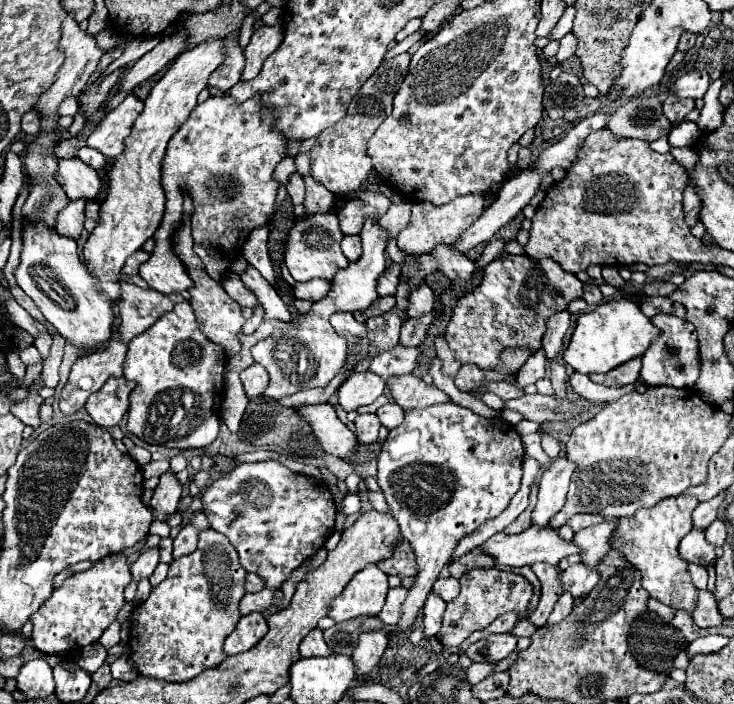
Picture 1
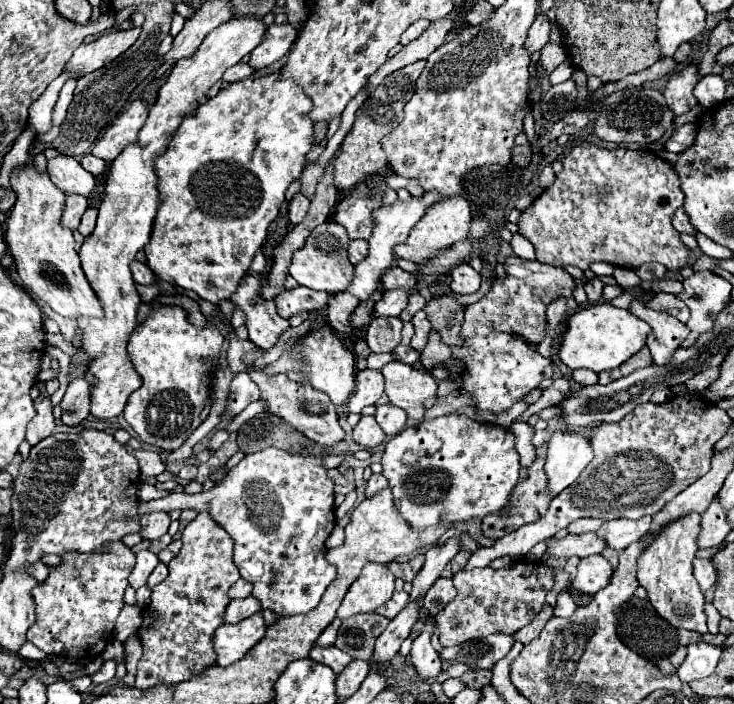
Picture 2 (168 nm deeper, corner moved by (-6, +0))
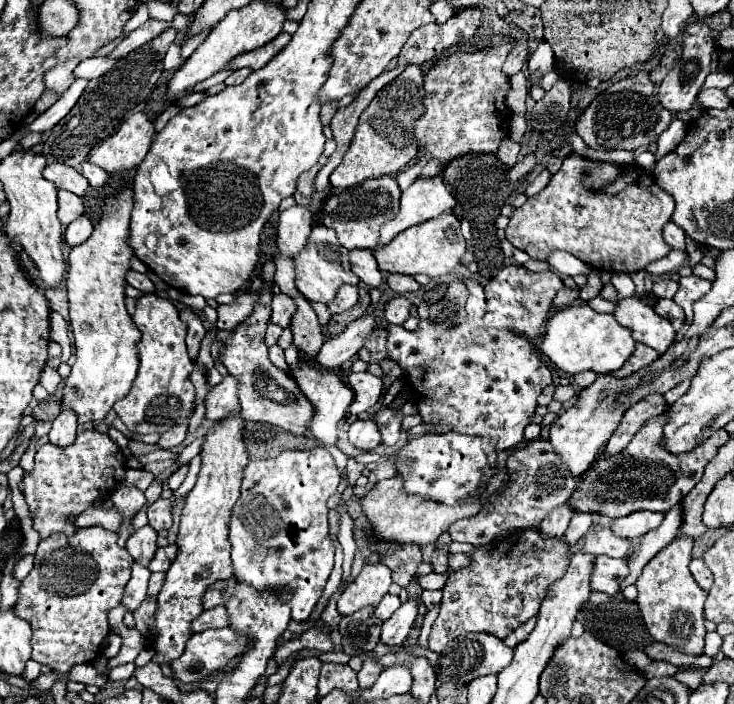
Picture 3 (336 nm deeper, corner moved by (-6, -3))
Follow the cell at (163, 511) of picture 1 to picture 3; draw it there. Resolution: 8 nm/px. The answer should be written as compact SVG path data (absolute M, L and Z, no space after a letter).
M146 525L146 527L142 527L142 529L138 529L128 541L126 541L126 551L132 555L132 559L136 561L136 563L142 563L144 567L148 567L148 563L150 563L150 559L154 557L154 553L156 553L156 531L150 527L150 525Z

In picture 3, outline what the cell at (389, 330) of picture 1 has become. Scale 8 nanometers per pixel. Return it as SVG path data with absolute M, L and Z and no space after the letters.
M376 329L358 351L358 359L366 363L380 363L386 357L386 329Z

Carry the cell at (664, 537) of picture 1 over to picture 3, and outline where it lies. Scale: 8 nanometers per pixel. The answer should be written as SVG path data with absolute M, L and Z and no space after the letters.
M690 537L674 539L674 543L666 545L642 571L636 581L638 589L638 609L644 619L646 631L652 635L654 641L666 643L686 655L702 655L704 651L704 601L706 591L698 587L694 581L688 563L692 561L692 543Z

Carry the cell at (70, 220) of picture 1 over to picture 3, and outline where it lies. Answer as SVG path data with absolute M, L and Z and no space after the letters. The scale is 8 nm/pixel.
M60 189L58 191L58 219L62 223L62 227L70 225L74 219L78 219L84 213L84 205L82 199L70 191Z

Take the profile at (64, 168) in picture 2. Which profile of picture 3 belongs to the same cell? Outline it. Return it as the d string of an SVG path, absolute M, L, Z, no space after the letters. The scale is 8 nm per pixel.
M52 163L44 169L44 177L48 181L52 181L58 189L66 189L72 191L74 195L84 195L84 191L88 189L88 181L86 177L82 177L76 169L64 165L64 163Z

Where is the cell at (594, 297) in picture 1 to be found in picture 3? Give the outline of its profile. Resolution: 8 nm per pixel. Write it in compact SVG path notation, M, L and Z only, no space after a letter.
M592 269L592 271L590 271L590 275L588 275L586 285L580 289L580 299L582 299L582 301L590 301L592 297L596 297L596 295L600 293L600 289L602 289L600 275L598 275L598 271L596 271L596 269Z

